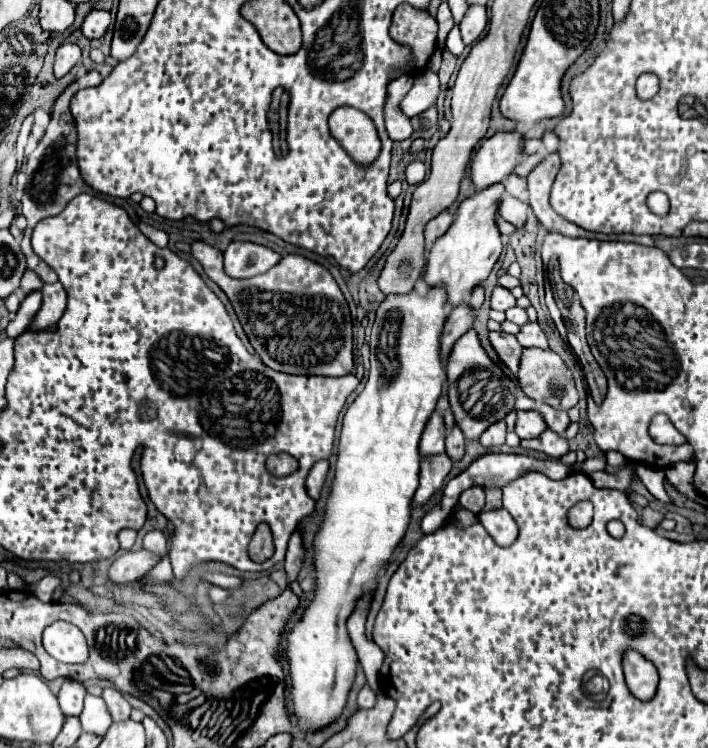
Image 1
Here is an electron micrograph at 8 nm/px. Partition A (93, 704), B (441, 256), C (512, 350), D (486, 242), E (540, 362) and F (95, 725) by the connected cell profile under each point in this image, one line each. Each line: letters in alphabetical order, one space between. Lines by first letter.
A F
B D
C
E

